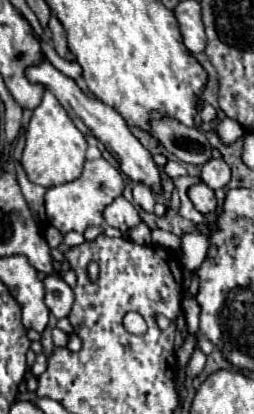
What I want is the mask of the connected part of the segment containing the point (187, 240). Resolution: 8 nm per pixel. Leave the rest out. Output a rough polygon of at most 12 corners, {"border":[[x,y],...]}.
{"border":[[206,233],[182,237],[184,267],[194,273],[208,249]]}

